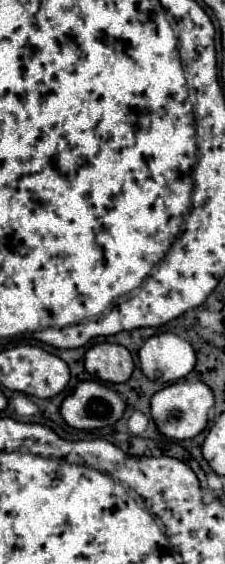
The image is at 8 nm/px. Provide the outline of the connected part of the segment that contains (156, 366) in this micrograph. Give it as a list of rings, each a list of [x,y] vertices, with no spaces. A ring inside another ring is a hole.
[[[172,332],[148,338],[140,348],[138,358],[144,376],[164,384],[188,376],[196,364],[194,348]]]

